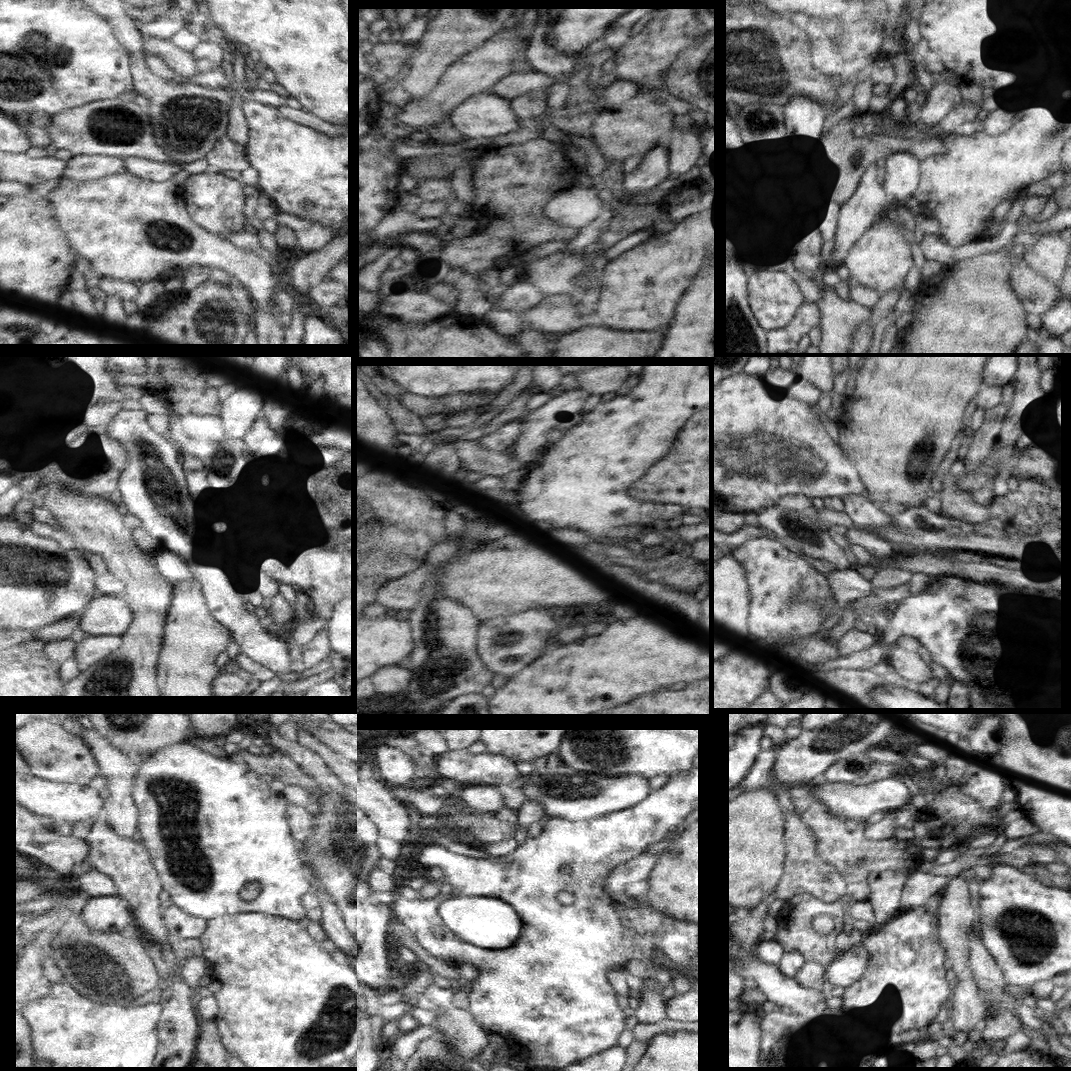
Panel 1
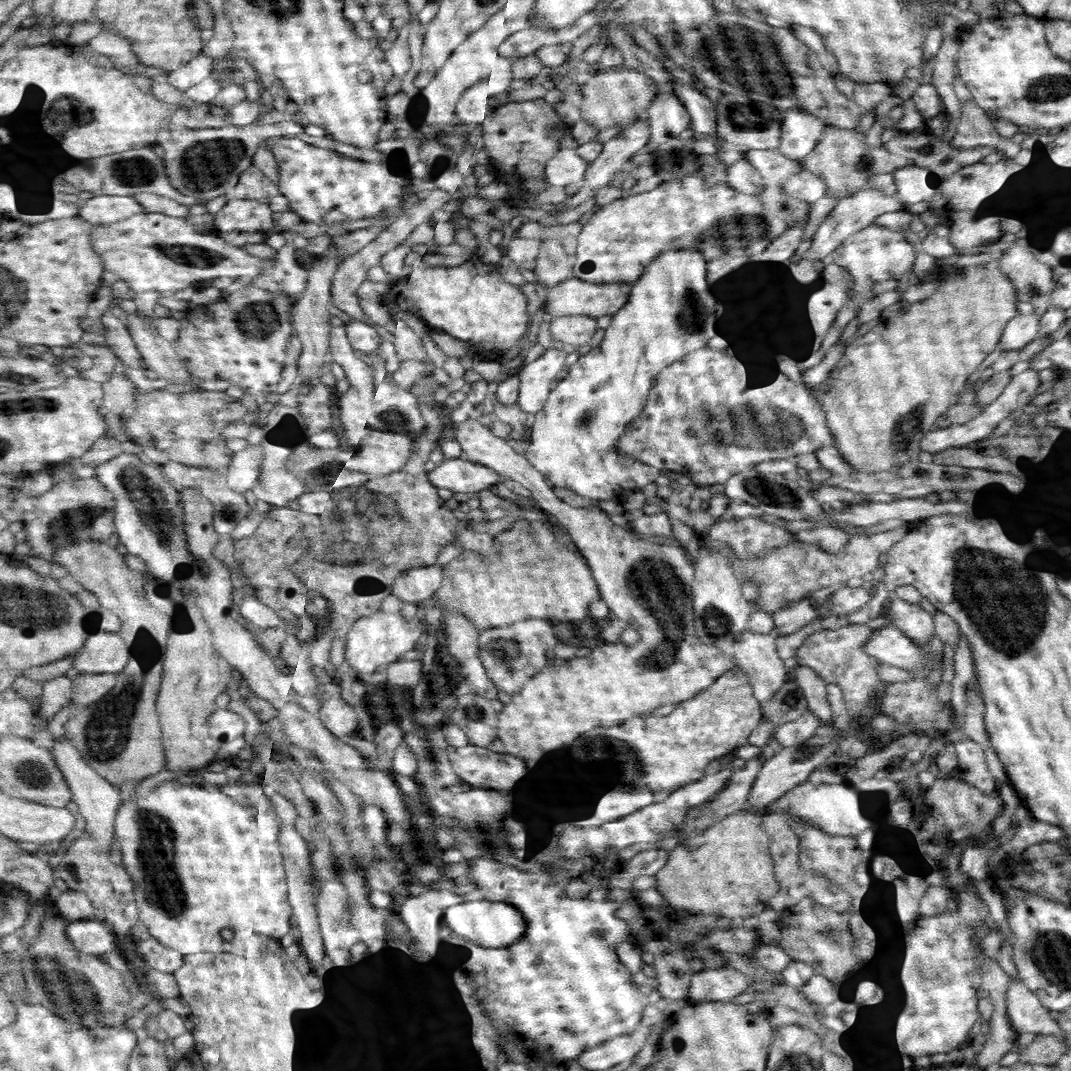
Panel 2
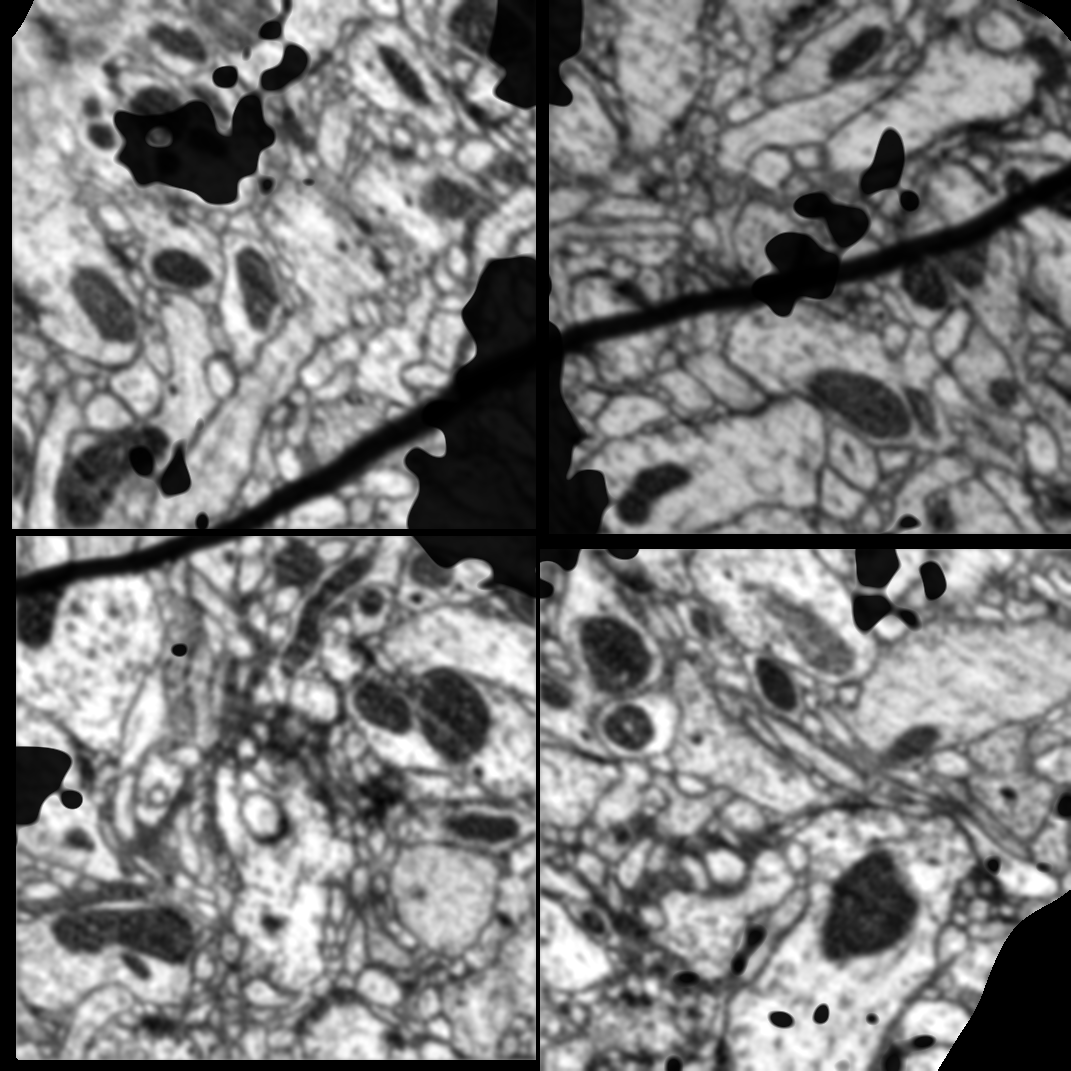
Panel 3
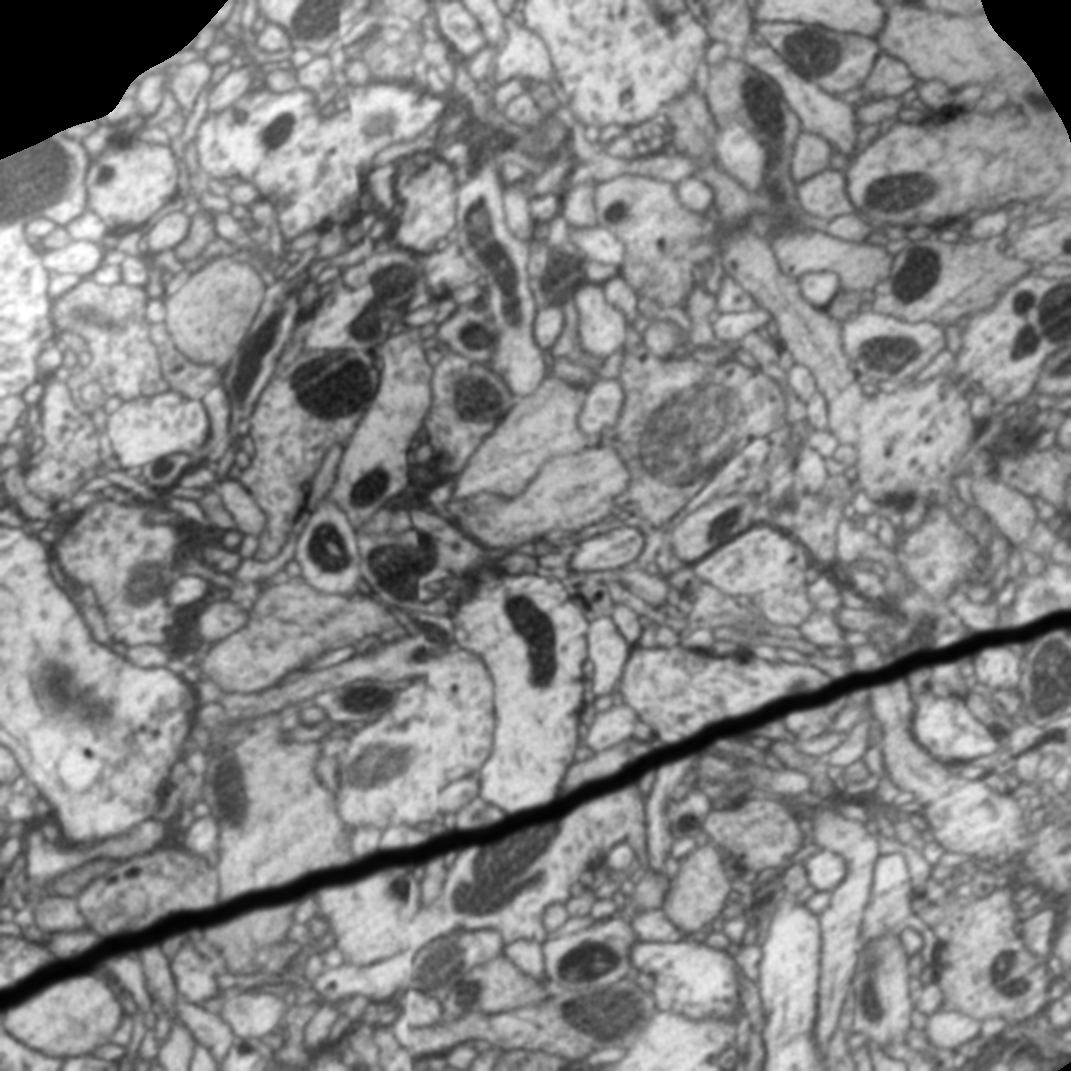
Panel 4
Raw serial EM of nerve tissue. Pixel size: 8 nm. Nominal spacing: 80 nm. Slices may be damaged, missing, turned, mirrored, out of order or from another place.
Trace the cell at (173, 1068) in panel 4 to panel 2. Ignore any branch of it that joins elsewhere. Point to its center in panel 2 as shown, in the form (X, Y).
(1067, 292)

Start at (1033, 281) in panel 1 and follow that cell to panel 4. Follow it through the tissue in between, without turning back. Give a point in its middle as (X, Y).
(251, 1013)

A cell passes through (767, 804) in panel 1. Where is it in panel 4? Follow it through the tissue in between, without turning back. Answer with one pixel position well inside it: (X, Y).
(208, 317)

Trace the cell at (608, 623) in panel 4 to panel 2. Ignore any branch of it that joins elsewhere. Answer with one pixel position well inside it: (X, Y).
(536, 378)

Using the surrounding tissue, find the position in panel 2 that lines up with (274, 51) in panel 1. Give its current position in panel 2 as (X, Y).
(296, 85)

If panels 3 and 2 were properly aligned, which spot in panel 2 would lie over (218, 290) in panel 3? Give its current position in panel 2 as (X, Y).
(111, 519)

